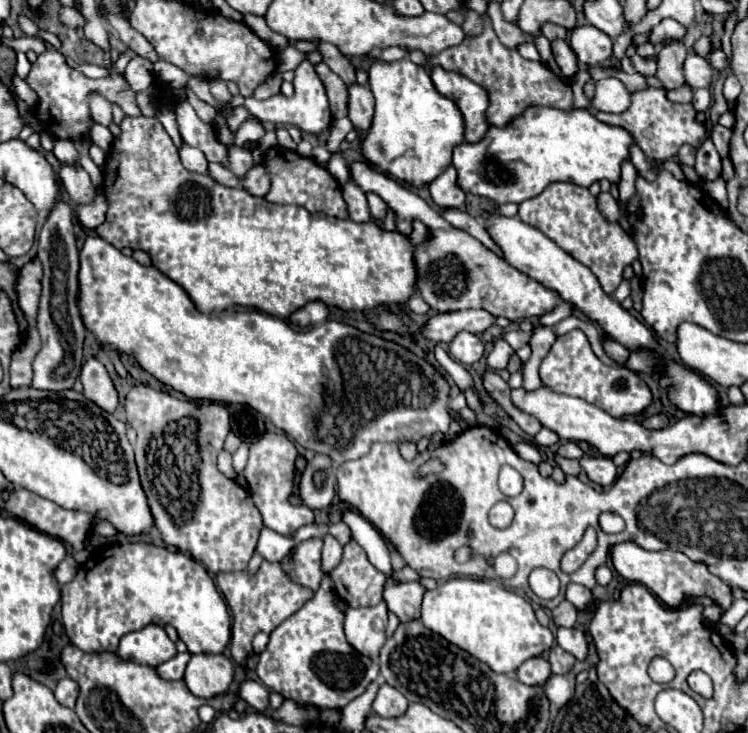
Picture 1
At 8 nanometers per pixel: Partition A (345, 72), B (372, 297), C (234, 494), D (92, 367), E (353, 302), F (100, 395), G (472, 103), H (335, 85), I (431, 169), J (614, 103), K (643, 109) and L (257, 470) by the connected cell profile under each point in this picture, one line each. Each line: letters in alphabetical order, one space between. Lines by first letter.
A
B E
C
D F
G
H
I
J
K
L

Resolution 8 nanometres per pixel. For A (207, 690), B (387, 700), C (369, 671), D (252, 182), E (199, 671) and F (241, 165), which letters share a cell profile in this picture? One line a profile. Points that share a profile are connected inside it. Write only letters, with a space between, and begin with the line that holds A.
A E
B
C
D
F

